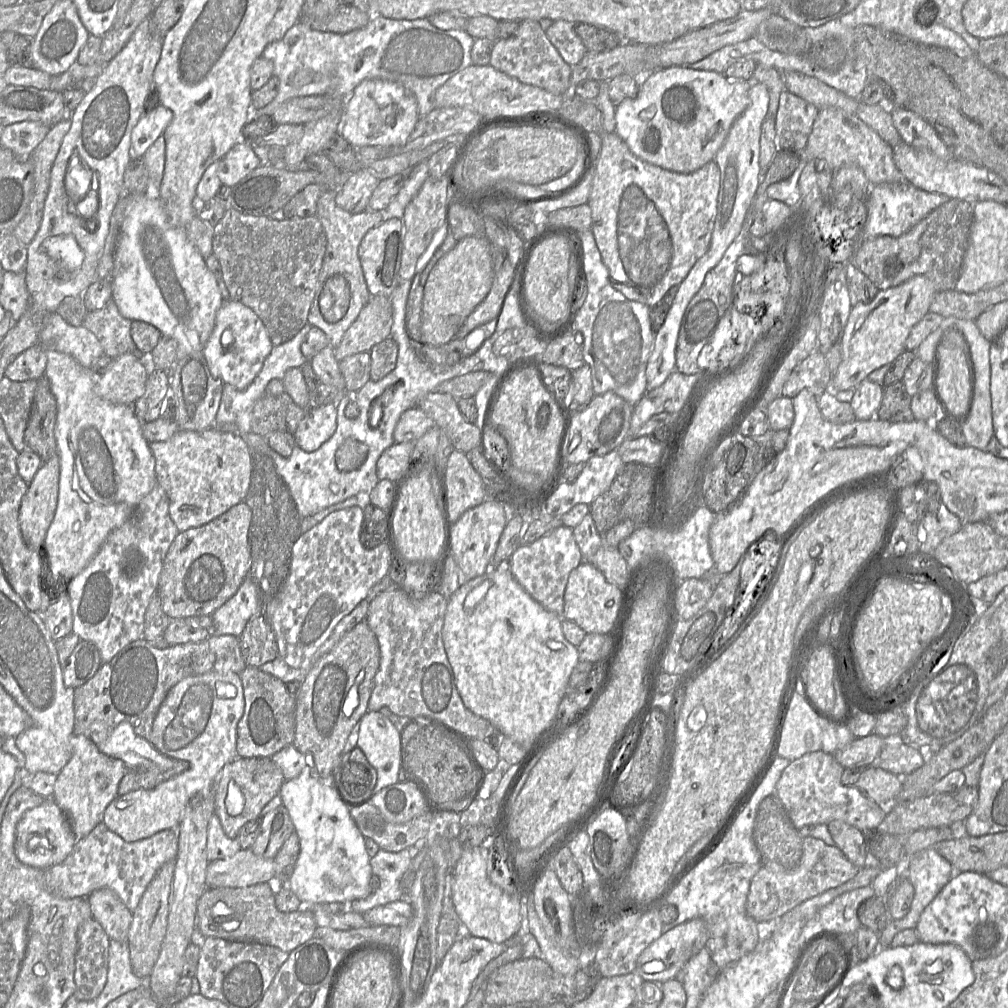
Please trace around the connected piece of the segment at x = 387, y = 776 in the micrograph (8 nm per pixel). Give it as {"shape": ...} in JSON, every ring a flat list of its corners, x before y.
{"shape":[[367,711,359,721,356,747,365,754,377,772,373,794,399,781,401,733,379,711]]}

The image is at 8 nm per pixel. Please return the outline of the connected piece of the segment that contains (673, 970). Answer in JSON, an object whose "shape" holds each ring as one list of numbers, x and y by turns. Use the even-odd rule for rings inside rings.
{"shape":[[694,918,682,923,663,933,643,950,637,959,634,972,640,975,645,981,663,983,674,979,682,972,689,960,703,948,707,939,708,930,702,919]]}

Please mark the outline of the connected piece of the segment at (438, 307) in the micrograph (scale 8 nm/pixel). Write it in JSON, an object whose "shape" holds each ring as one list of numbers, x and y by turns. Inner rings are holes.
{"shape":[[466,237,460,240,453,249,443,255,435,264,435,266,431,269,428,274,427,280,424,285,424,293,423,293,423,302,422,302,422,331,421,331,421,343,429,344,433,346,440,346,442,349,447,349,453,351,457,345,452,345,456,339,462,339,467,336,465,334,462,337,456,338,456,335,460,332,465,320,467,317,474,311,474,309,485,299,487,294,489,293,493,281,493,269,492,269,492,259,490,254,490,247,485,238,478,237]]}

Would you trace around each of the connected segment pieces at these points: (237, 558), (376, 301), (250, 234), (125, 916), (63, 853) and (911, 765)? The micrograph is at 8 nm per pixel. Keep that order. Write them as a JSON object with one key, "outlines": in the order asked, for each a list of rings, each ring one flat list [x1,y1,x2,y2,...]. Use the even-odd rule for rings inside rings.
{"outlines":[[[243,501,209,523,179,532,163,563,157,592,170,619,212,615,250,575,251,508]],[[372,295,334,349,337,361,353,354,369,352,374,345,390,337,392,317,390,298]],[[226,207,223,218,213,226,212,254,220,263,231,299,252,309,265,325,274,346,291,340,308,323,326,251,325,230,317,216,284,218,254,216]],[[101,888,91,892,87,900,92,917,102,924,110,939,127,942,133,912,119,896,109,888]],[[46,797,42,804,26,811,18,822,15,853,23,864,38,869,47,869,62,863,72,852,76,840,77,836,66,813,52,797]],[[891,735,885,737,885,747,878,755,875,765,870,766,877,766,899,776,906,776,920,768,925,762,924,755,920,752,918,747,903,742,902,739,902,735]]]}

